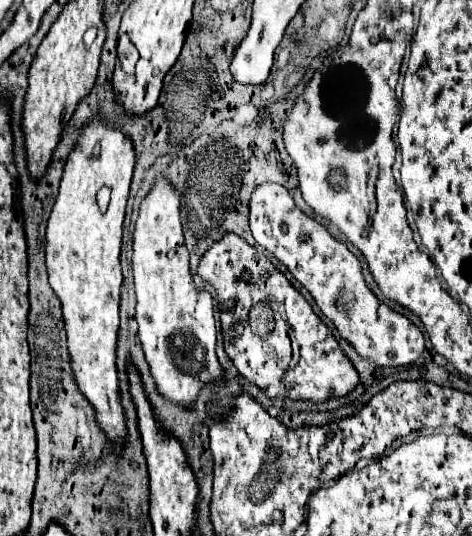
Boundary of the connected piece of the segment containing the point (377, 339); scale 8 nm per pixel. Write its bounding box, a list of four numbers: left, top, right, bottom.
[250,183,424,369]

